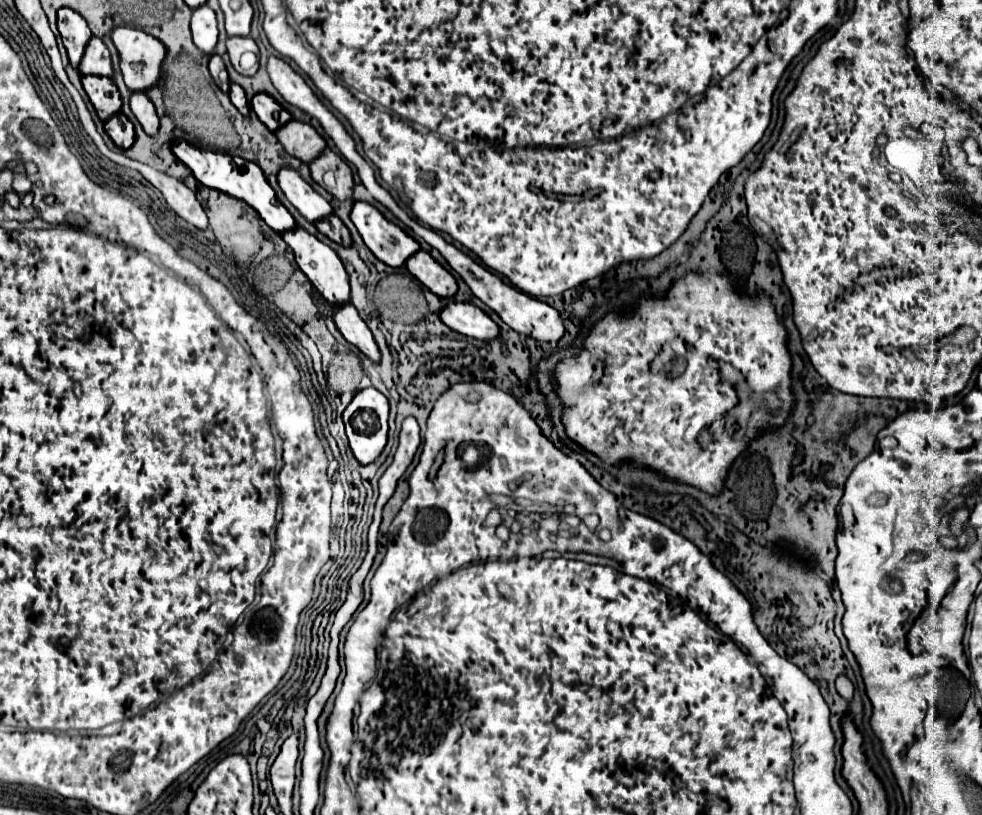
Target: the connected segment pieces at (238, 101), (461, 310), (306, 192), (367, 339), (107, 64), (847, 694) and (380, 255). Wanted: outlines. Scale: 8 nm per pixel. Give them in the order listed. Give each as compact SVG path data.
M231 83L231 91L229 91L229 97L231 97L231 103L239 109L241 115L251 115L251 105L249 105L249 99L243 91L243 87Z
M449 303L441 311L441 321L453 331L479 341L493 341L501 335L499 325L471 303Z
M283 167L279 171L279 187L283 189L289 203L309 221L317 223L319 219L327 219L333 215L333 207L325 197L321 197L295 169Z
M351 303L335 309L333 319L335 319L335 325L341 331L341 335L351 345L355 345L361 353L365 353L373 363L381 361L381 351L379 351L379 347L377 347L377 343L369 331L369 327L365 325L365 321L359 317L357 309Z
M93 37L85 49L85 55L79 63L81 75L103 75L103 77L113 77L113 63L111 63L111 53L107 45L99 39Z
M841 673L839 677L837 677L837 691L845 697L845 699L851 699L853 697L853 693L855 693L855 685L851 683L851 679L845 675L845 673Z
M365 201L353 203L351 221L373 255L389 267L403 267L411 253L415 255L421 249L413 237L409 237L395 223L387 221L373 205Z

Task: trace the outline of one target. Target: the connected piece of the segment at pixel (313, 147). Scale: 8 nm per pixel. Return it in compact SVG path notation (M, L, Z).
M295 119L283 125L275 135L285 147L285 151L303 163L315 161L327 147L325 139L311 125L295 121Z

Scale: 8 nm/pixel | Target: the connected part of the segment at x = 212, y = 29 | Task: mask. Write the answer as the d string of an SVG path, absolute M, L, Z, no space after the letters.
M201 5L193 11L191 17L191 33L193 33L193 43L205 53L205 55L213 55L215 53L215 45L217 45L217 19L215 19L215 11L207 5Z

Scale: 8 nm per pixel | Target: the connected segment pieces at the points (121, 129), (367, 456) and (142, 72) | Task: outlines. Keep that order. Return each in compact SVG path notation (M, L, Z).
M117 113L115 117L107 119L107 121L105 121L105 131L107 131L107 135L115 141L115 145L117 145L119 149L129 149L129 147L135 143L133 123L131 123L123 113Z
M373 387L359 391L353 397L353 401L347 405L347 409L343 411L343 423L345 423L347 437L349 437L349 445L351 445L351 451L353 451L355 459L361 465L373 463L381 455L381 451L385 449L385 443L387 443L387 417L389 417L387 397L383 393L379 393L377 389L373 389Z
M115 27L111 39L119 51L125 85L131 91L147 93L161 81L167 47L159 39L129 27Z

